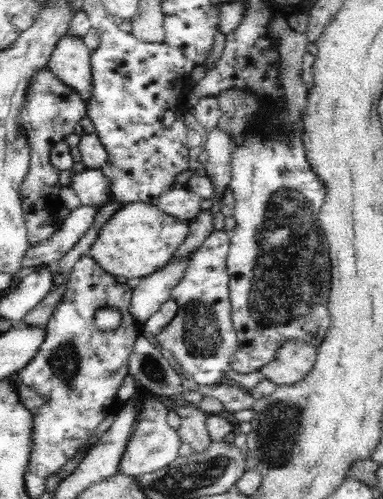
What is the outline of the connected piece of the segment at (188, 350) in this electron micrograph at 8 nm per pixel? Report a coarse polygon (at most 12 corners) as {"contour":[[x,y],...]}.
{"contour":[[213,231],[171,291],[156,335],[186,379],[233,371],[239,338],[227,269],[231,232]]}

